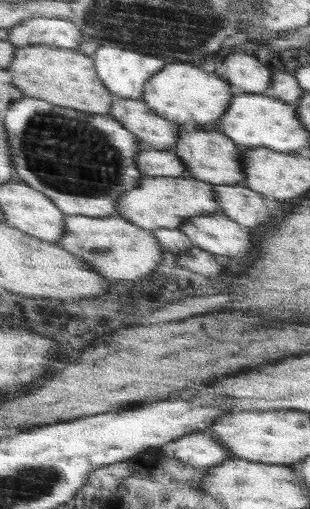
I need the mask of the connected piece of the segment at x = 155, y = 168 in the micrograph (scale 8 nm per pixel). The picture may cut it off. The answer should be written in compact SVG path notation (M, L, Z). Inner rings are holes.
M149 147L140 153L137 165L147 177L186 177L188 171L188 165L174 149L158 150Z

